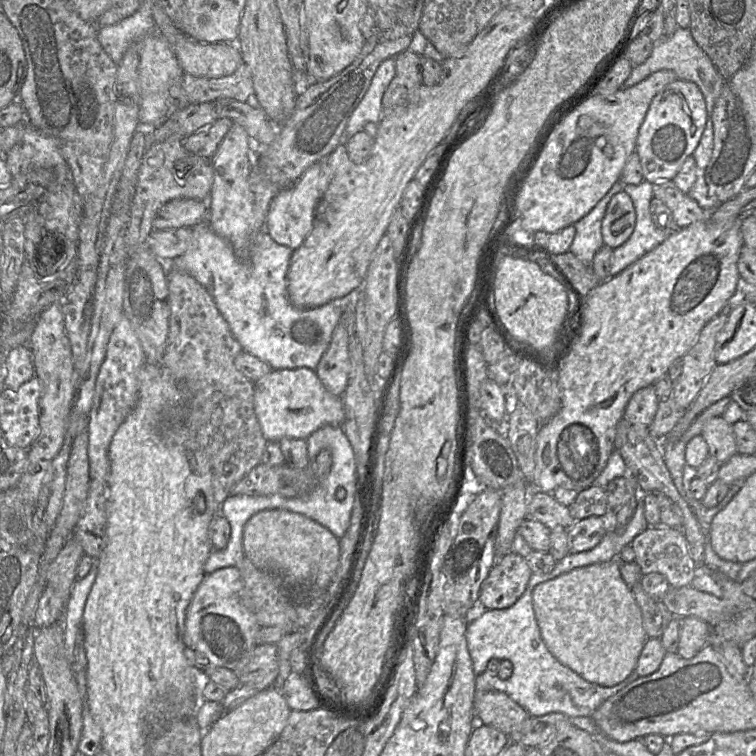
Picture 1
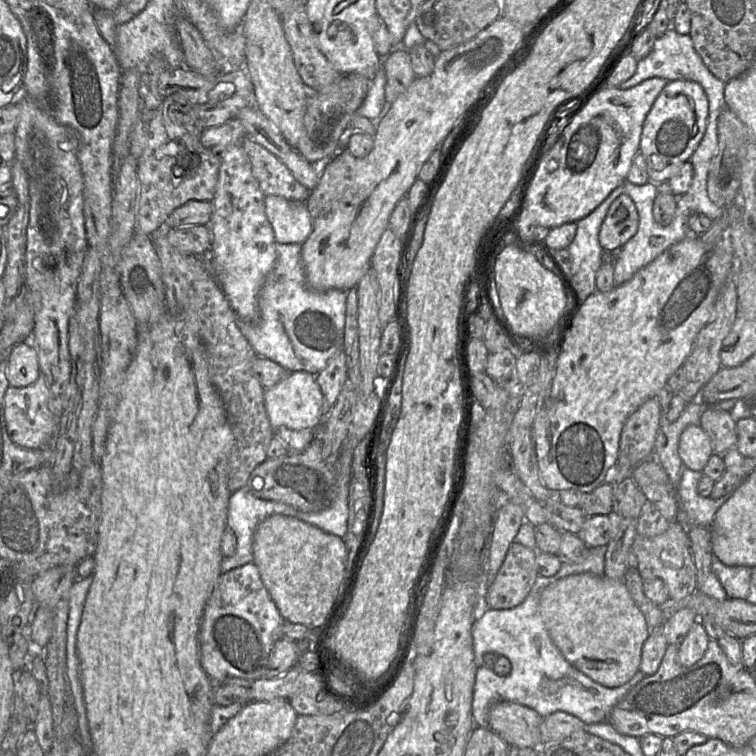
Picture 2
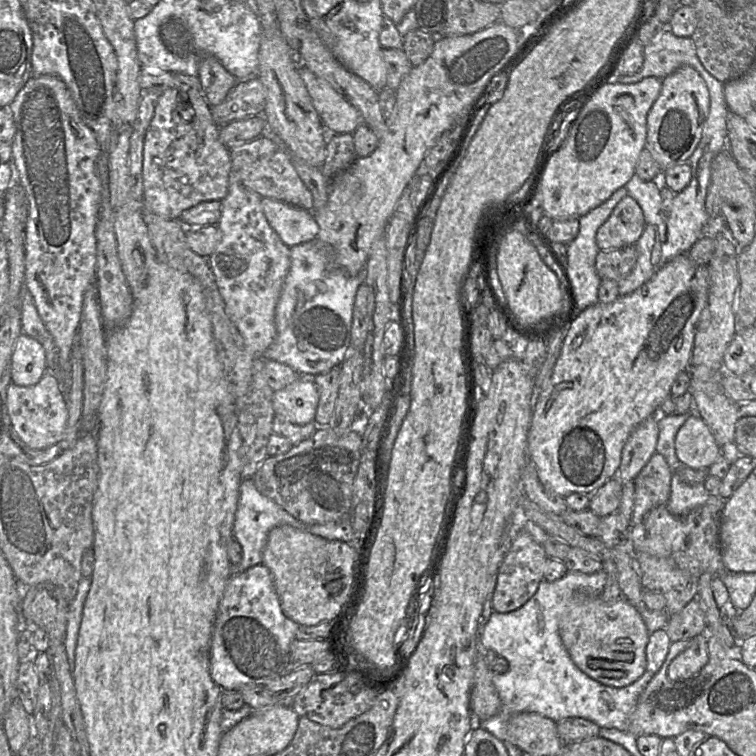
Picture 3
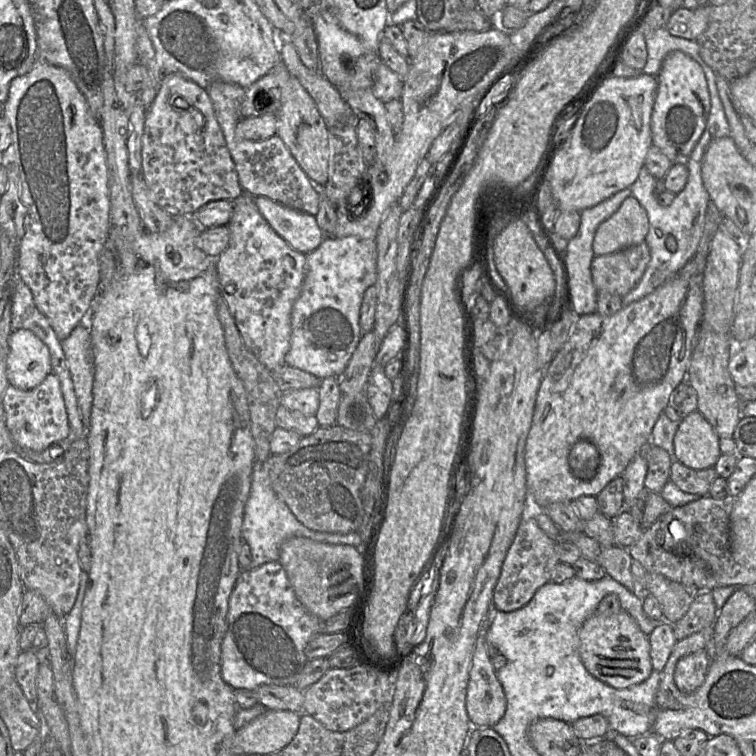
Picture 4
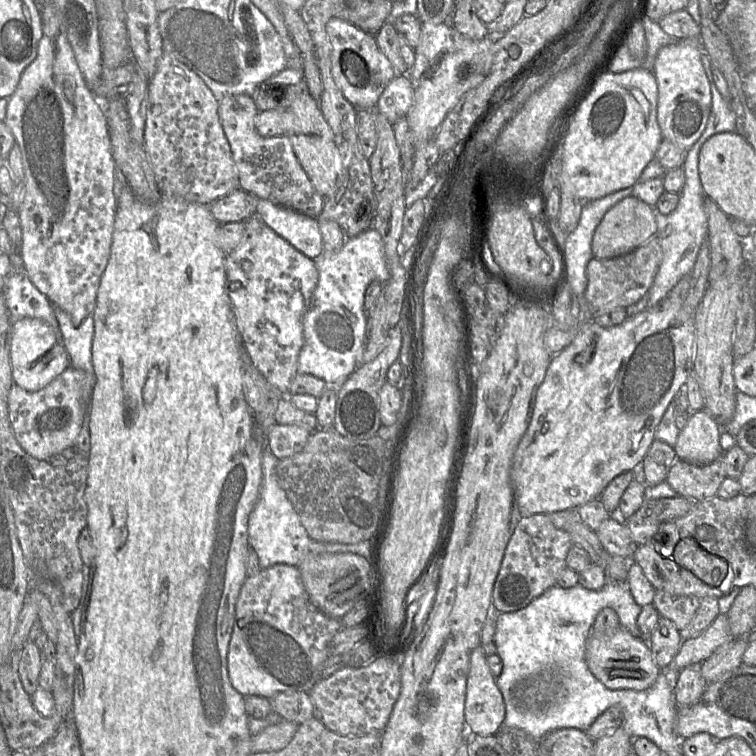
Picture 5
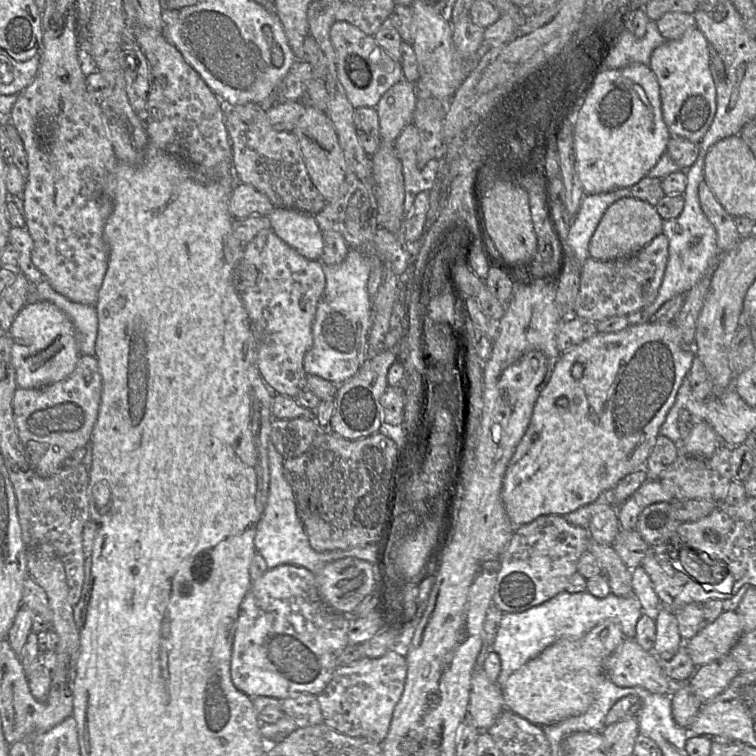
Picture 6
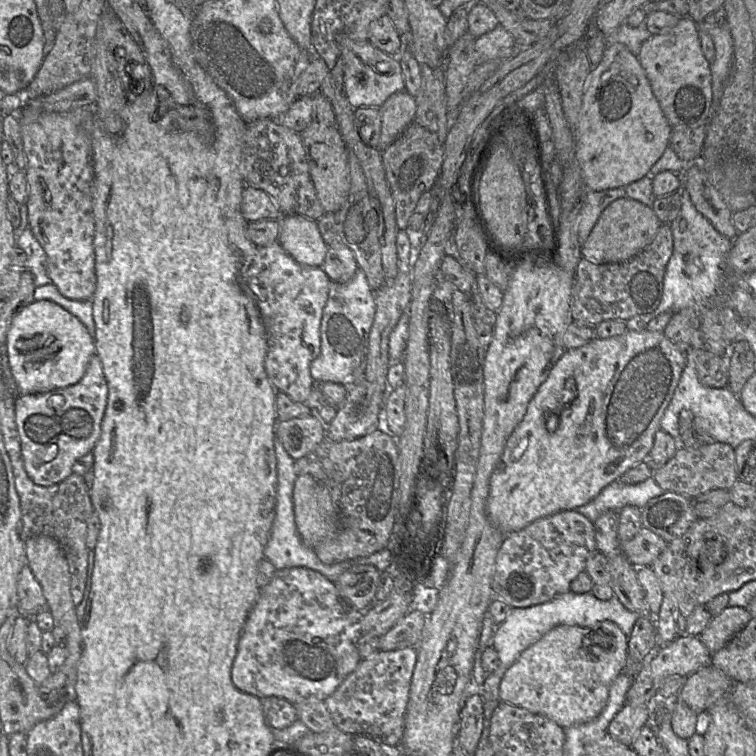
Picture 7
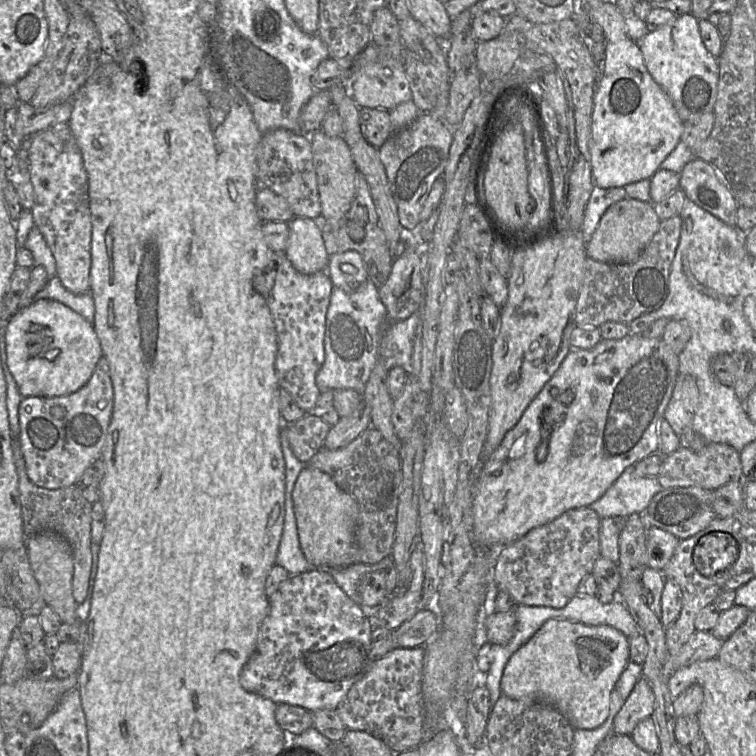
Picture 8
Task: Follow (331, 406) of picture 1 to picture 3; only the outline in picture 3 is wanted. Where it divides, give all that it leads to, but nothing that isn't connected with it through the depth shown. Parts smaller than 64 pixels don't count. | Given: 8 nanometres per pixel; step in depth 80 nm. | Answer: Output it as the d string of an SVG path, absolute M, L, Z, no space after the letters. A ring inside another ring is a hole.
M300 376L273 395L275 416L299 425L314 421L318 402L316 385L308 376Z

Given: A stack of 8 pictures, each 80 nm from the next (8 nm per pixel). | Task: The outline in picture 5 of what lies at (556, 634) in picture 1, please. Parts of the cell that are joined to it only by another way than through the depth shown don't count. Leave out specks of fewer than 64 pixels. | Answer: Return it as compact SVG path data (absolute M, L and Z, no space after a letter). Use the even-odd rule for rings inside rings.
M621 626L611 634L591 631L586 640L585 661L592 674L612 690L648 689L661 673L661 669L654 661L648 642L641 637L632 636Z

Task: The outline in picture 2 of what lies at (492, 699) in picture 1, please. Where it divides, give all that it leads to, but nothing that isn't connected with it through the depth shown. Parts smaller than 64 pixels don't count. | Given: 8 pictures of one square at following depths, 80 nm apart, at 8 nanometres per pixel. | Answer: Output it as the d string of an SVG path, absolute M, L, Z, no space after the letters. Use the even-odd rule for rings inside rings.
M498 701L488 711L489 727L497 733L509 746L538 749L542 746L540 725L543 717L532 708L510 701Z

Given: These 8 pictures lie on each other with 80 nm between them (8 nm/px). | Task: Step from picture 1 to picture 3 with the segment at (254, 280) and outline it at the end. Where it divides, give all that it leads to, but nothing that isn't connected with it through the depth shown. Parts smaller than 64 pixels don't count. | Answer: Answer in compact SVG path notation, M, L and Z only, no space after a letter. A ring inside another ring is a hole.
M318 238L290 247L290 268L275 309L276 337L262 358L286 364L300 376L313 378L339 367L350 352L353 305L357 289L365 281L366 267L356 276L348 276L331 265L332 254L332 247Z

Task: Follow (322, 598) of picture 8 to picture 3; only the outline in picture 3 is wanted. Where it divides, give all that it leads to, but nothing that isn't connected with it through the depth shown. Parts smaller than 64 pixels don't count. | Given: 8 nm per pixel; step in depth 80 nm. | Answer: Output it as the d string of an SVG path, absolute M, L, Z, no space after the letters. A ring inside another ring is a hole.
M262 564L255 565L229 578L220 600L210 645L210 674L222 690L239 690L247 684L267 685L288 671L290 645L296 639L299 624L282 611L274 590L271 574Z

